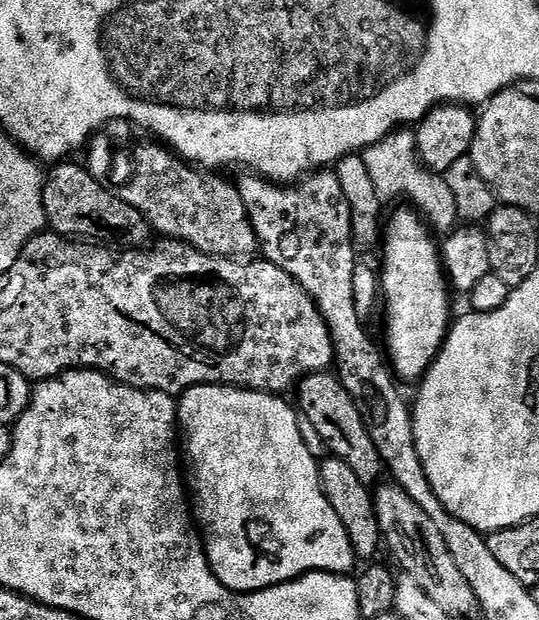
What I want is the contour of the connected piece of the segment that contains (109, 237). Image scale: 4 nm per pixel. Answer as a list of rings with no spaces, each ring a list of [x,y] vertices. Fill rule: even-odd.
[[[60,162],[53,172],[47,173],[44,182],[44,218],[47,227],[59,236],[79,238],[84,242],[99,242],[120,250],[145,247],[150,240],[148,219],[134,210],[115,191],[104,188],[101,181],[92,177],[87,167],[72,162]]]

